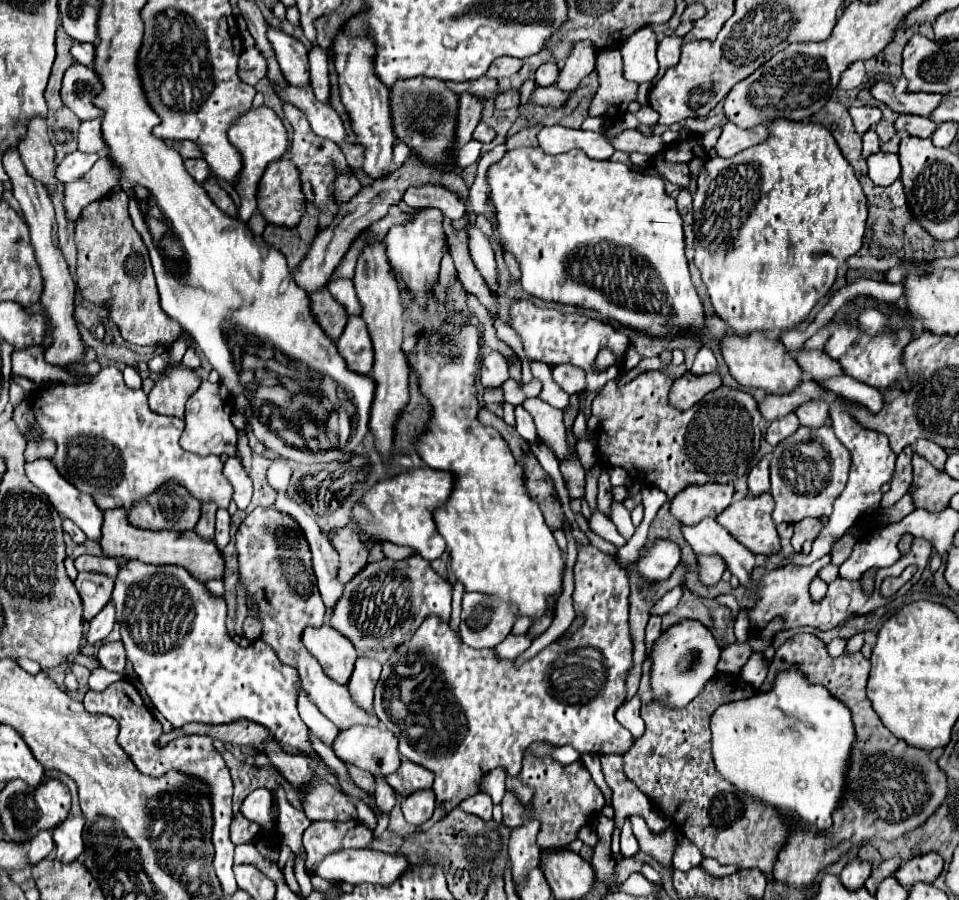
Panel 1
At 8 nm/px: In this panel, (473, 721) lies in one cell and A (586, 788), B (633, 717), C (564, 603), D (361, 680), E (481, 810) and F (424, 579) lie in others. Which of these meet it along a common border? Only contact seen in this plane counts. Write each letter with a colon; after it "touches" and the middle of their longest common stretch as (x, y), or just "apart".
A: touches (525, 782)
B: touches (620, 722)
C: touches (574, 580)
D: touches (375, 689)
E: touches (468, 797)
F: touches (419, 625)

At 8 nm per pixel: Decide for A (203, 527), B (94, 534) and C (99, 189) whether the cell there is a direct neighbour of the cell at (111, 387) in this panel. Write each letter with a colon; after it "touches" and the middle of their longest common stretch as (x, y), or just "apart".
A: touches (212, 501)
B: touches (66, 479)
C: apart

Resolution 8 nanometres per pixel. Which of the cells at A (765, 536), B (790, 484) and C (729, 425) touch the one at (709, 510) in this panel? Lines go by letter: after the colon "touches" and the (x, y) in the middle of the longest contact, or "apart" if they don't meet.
A: touches (722, 510)
B: apart
C: touches (700, 485)

